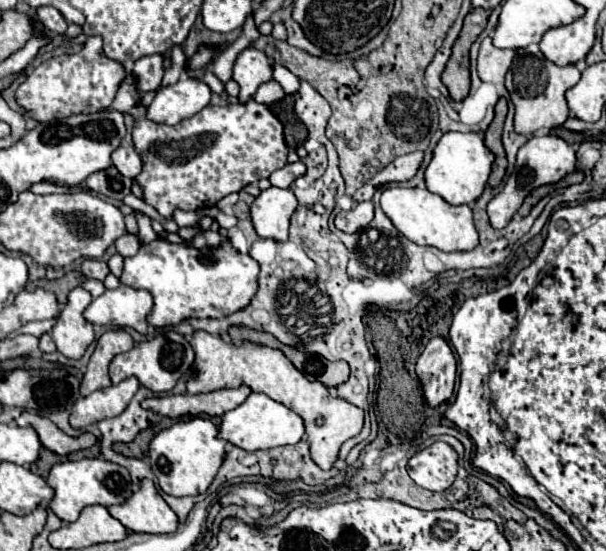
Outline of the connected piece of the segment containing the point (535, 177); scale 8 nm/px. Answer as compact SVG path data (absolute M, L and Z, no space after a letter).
M531 135L531 139L521 145L519 153L517 153L517 163L515 163L515 171L509 175L505 187L501 193L497 193L489 205L487 205L487 213L491 219L491 225L501 229L505 227L511 217L515 215L515 211L521 207L523 199L537 187L541 185L549 185L549 183L557 183L559 179L563 179L565 175L569 175L571 171L575 171L575 151L571 145L567 145L561 137L555 135Z

